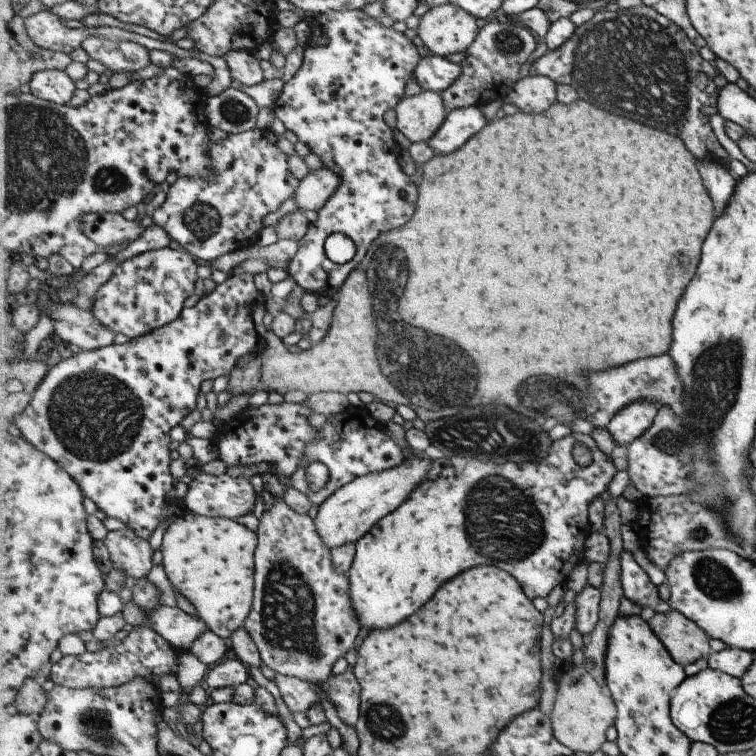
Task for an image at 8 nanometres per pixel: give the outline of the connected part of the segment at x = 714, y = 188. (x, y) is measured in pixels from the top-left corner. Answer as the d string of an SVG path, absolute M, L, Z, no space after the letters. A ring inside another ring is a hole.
M713 157L699 160L699 165L706 187L716 204L716 214L722 215L729 204L738 178L733 177L733 173Z

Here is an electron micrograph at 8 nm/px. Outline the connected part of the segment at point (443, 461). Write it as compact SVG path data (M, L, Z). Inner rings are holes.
M574 431L556 440L540 461L521 464L505 461L499 464L495 461L481 462L477 458L445 456L433 460L428 477L416 491L397 510L377 522L377 526L373 526L356 544L355 558L347 575L352 605L360 626L368 632L393 629L423 608L447 580L481 564L495 564L509 570L529 598L547 598L557 586L565 586L573 568L585 559L588 538L594 530L590 522L591 506L607 494L609 484L619 470L593 435ZM577 442L584 444L591 454L592 461L587 466L579 466L573 458Z

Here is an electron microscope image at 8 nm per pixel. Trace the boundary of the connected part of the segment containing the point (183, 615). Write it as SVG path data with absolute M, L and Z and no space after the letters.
M133 598L125 604L121 615L128 622L128 627L151 627L180 651L189 651L190 644L209 629L208 624L199 616L193 617L181 608L159 605L154 609L146 609L138 605Z

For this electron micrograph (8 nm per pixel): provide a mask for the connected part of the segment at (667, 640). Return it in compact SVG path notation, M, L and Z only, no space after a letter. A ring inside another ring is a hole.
M680 610L654 613L649 622L681 666L693 664L699 658L707 660L713 653L711 637Z

